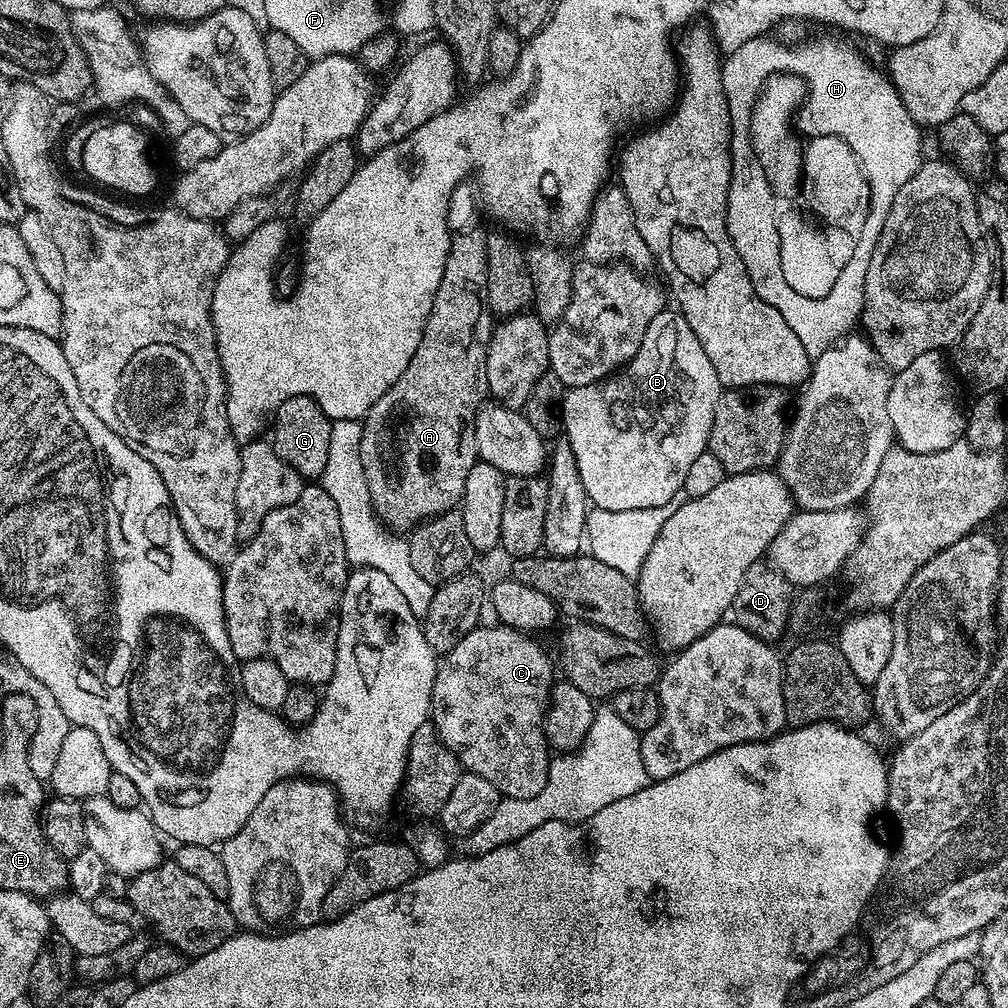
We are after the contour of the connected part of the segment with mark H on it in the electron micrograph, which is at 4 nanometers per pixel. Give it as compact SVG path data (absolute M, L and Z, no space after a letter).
M757 38L746 42L746 46L738 46L738 50L727 53L723 61L724 93L728 95L730 106L730 122L732 123L732 177L728 191L728 213L726 226L730 238L734 242L734 250L738 250L738 258L742 258L742 266L746 266L746 274L750 274L750 282L754 282L754 290L758 298L770 302L774 306L780 298L780 284L786 282L782 274L782 259L779 257L779 222L778 208L772 205L774 191L763 172L762 162L755 153L751 140L751 114L755 108L756 100L760 96L762 87L769 77L776 73L792 73L800 76L807 84L807 96L798 109L794 124L801 128L808 138L818 136L839 136L843 142L850 146L849 152L840 152L844 160L844 168L836 168L836 172L852 172L852 176L816 176L816 168L808 164L808 170L802 177L802 192L808 199L808 208L816 216L825 220L825 225L840 226L860 208L860 200L868 196L868 213L864 216L864 232L868 236L860 236L856 241L857 253L864 254L871 249L873 238L880 235L880 228L884 225L886 214L894 202L894 194L920 169L922 155L920 156L921 125L906 110L902 98L897 94L887 75L875 72L858 53L836 40L812 40L801 48L787 48L770 38Z

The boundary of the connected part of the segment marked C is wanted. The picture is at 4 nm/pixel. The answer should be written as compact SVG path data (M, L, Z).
M477 626L474 630L470 630L470 634L466 634L459 640L449 652L443 653L442 663L436 669L436 677L434 678L434 686L432 687L432 711L430 713L430 722L436 728L436 733L440 735L440 741L447 746L460 760L461 769L478 774L482 778L486 778L486 782L493 784L499 790L501 797L513 800L514 798L534 798L534 794L538 794L538 790L542 790L542 786L546 786L546 778L548 777L548 766L550 763L550 747L547 738L544 736L544 717L549 708L549 696L554 685L554 677L552 678L552 664L554 668L554 660L544 653L544 648L539 644L539 639L533 638L529 633L522 632L518 628L506 628L503 626L495 626L496 628L484 628L485 626Z

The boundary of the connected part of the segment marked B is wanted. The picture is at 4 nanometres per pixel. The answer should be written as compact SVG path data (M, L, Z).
M679 310L660 312L658 318L654 318L654 322L650 322L650 326L646 326L646 338L642 338L642 346L638 350L638 354L634 354L632 361L615 374L605 376L596 384L567 389L560 405L562 432L563 435L568 435L565 436L566 442L574 450L574 458L578 462L578 474L582 478L582 486L586 490L589 501L597 508L615 512L618 510L646 510L672 504L677 499L675 496L681 495L690 465L696 461L698 454L708 451L710 426L714 422L714 410L718 406L721 391L720 379L710 358L706 358L706 350L702 350L702 342L698 342L694 330L690 330L690 322L686 322L686 318Z

